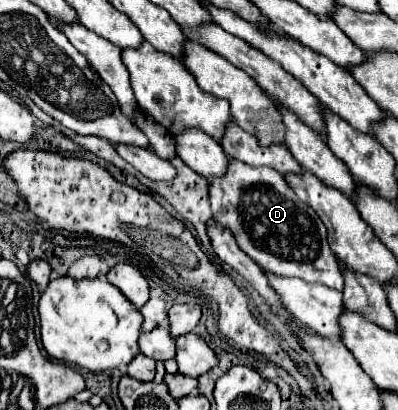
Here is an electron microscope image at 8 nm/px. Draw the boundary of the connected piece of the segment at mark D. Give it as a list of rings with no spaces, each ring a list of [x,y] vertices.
[[[230,158],[224,176],[210,178],[210,206],[214,220],[230,228],[242,252],[256,264],[278,276],[296,276],[304,282],[322,282],[328,288],[342,290],[344,278],[338,260],[326,244],[326,228],[318,214],[298,200],[280,172],[274,168],[250,168]]]

